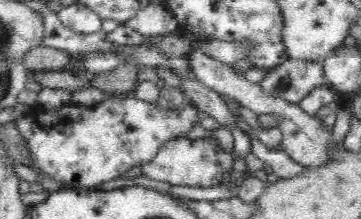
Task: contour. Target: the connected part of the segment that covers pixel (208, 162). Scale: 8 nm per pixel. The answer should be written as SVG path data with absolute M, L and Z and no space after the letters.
M175 138L163 142L153 160L142 165L143 175L151 180L162 181L173 186L211 188L222 183L223 170L216 157L217 141L201 139Z

